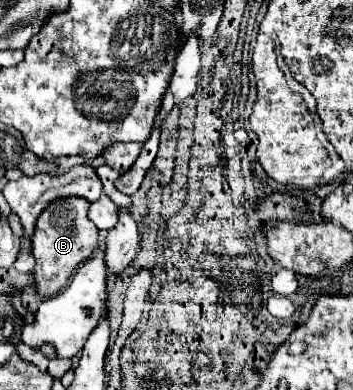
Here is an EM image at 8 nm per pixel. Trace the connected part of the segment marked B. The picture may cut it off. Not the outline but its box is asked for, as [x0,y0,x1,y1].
[33,196,97,296]

